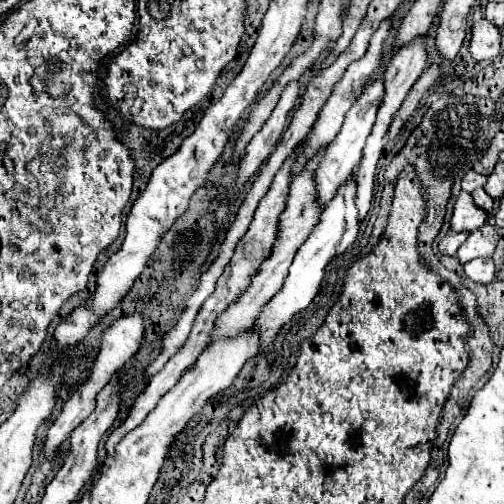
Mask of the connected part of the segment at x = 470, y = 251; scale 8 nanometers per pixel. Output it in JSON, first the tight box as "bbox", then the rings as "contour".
{"bbox":[456,222,498,264],"contour":[[[486,222],[480,230],[470,232],[468,240],[460,246],[456,256],[462,264],[466,264],[468,260],[474,260],[474,258],[488,258],[488,256],[492,256],[496,242],[498,242],[496,228]]]}

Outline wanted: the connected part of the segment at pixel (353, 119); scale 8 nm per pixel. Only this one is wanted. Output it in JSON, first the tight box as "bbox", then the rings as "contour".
{"bbox":[314,80,384,210],"contour":[[[372,80],[364,92],[358,96],[356,104],[350,108],[350,112],[346,114],[346,120],[342,124],[342,130],[338,132],[338,136],[328,144],[326,154],[320,158],[318,168],[314,170],[314,182],[316,182],[316,204],[320,210],[324,210],[324,206],[336,196],[338,188],[346,184],[346,180],[350,178],[350,174],[354,172],[354,168],[360,162],[360,154],[364,148],[364,142],[374,126],[374,118],[376,118],[376,110],[380,106],[380,98],[384,94],[382,88],[382,80]]]}

